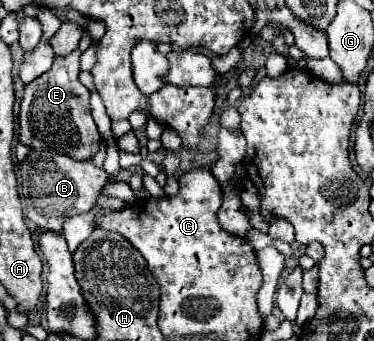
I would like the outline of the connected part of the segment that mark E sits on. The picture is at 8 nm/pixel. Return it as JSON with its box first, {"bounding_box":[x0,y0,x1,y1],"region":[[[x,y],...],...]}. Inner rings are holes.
{"bounding_box":[18,49,100,160],"region":[[[78,49],[68,56],[56,56],[52,68],[24,88],[18,114],[22,144],[36,150],[52,148],[74,160],[90,160],[96,154],[96,148],[100,148],[100,132],[90,114],[90,92],[78,80],[80,56]]]}

